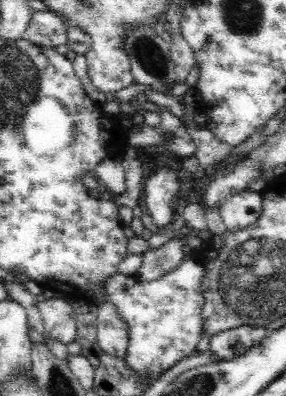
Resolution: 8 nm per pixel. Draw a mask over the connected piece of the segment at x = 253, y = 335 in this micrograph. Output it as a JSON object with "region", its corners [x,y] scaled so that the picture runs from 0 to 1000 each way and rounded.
{"region":[[[836,823],[815,833],[766,838],[731,856],[731,876],[748,914],[815,909],[843,894],[857,894],[871,879],[906,869],[937,838],[920,828],[888,823]]]}

